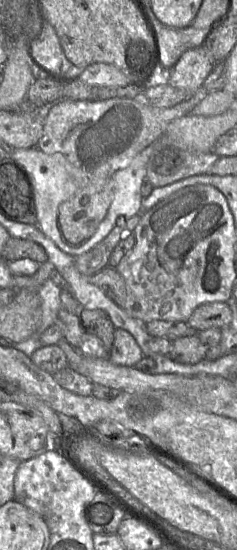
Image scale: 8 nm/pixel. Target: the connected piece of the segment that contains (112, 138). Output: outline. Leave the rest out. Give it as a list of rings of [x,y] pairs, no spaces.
[[[198,92],[168,108],[158,108],[135,101],[131,95],[123,95],[105,100],[61,99],[44,110],[44,130],[37,147],[46,154],[61,153],[70,163],[70,176],[75,180],[78,191],[62,202],[58,210],[58,224],[63,238],[72,245],[86,242],[97,230],[107,214],[113,199],[113,175],[128,166],[134,157],[165,132],[174,119],[192,112],[193,108],[207,93]]]

